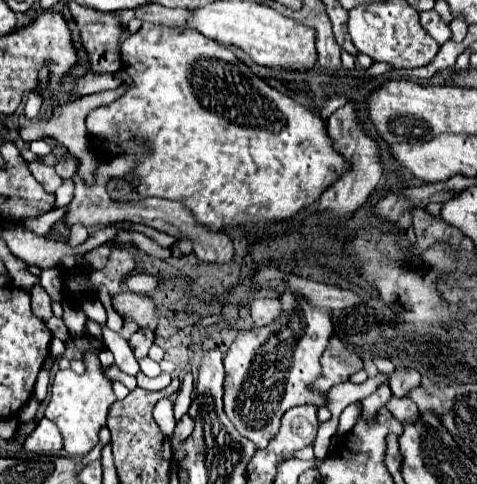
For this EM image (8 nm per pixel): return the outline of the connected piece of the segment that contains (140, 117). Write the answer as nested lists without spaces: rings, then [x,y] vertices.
[[[143,23],[141,29],[135,35],[129,35],[123,41],[121,61],[125,65],[125,73],[131,77],[131,83],[125,83],[127,91],[119,99],[115,99],[111,105],[93,109],[85,119],[87,133],[91,135],[91,143],[95,145],[95,151],[106,151],[106,160],[117,157],[117,155],[133,155],[135,157],[135,167],[131,169],[131,173],[139,181],[137,193],[141,197],[161,197],[161,199],[181,201],[191,211],[195,221],[199,225],[203,225],[205,229],[213,231],[213,233],[223,231],[225,227],[245,225],[245,223],[261,225],[261,223],[289,221],[301,209],[315,203],[327,187],[331,187],[337,179],[341,179],[345,175],[345,171],[349,171],[349,161],[335,151],[333,139],[329,137],[327,125],[325,125],[325,121],[321,117],[311,113],[307,107],[299,105],[295,99],[291,99],[291,97],[279,93],[277,89],[269,87],[231,49],[221,47],[213,39],[203,37],[199,31],[177,31],[177,27]]]

